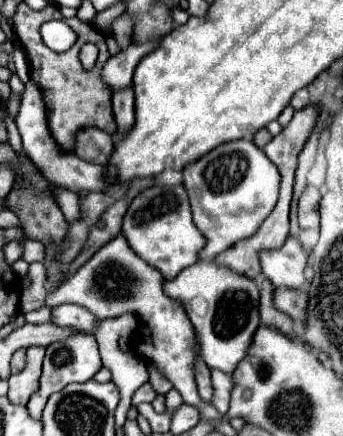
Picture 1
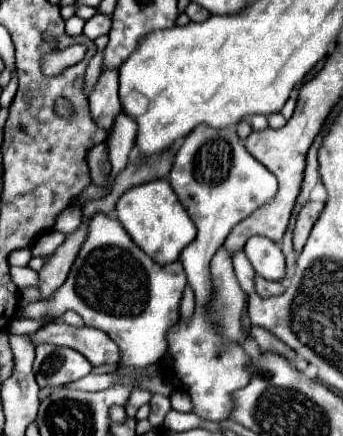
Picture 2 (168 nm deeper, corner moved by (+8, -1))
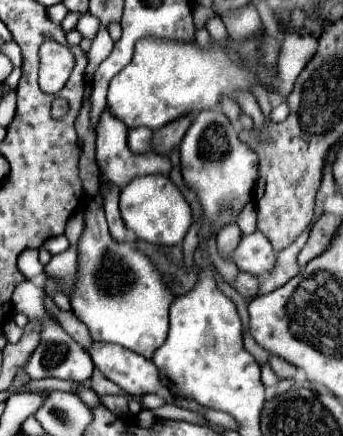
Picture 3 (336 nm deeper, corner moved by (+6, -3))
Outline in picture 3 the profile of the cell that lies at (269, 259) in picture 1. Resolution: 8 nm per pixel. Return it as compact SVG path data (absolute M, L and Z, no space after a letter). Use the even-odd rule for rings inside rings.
M254 231L242 237L240 245L230 255L230 261L240 271L246 271L252 275L266 275L274 267L276 255L270 241L260 231Z

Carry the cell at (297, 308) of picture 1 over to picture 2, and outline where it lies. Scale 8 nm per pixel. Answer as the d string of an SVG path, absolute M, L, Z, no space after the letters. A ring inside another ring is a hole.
M256 277L256 293L266 299L266 297L274 297L280 295L284 291L284 285L278 281L266 281L262 277Z

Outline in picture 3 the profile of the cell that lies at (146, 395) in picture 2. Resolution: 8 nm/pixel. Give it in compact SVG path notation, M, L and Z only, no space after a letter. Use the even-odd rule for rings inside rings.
M97 367L94 368L90 381L91 388L99 395L124 395L122 389L106 379Z

